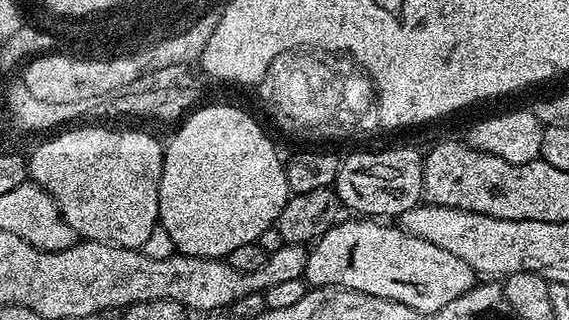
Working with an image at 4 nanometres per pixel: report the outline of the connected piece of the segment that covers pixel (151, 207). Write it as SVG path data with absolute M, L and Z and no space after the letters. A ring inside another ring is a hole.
M68 127L63 131L57 132L55 135L49 136L49 141L44 141L32 154L28 153L26 160L28 166L28 177L30 178L32 184L37 185L38 187L44 189L45 193L48 193L52 197L53 203L58 207L58 211L62 215L64 222L71 227L73 234L77 238L83 239L85 241L97 241L103 245L113 245L114 247L122 247L123 249L138 249L143 250L144 244L146 243L146 238L150 236L150 231L154 231L158 227L158 222L160 220L160 208L158 207L158 191L160 190L160 180L162 179L162 167L164 166L164 151L165 146L162 144L162 141L159 141L152 133L143 133L140 130L140 127L132 127L136 129L76 129L80 127Z

